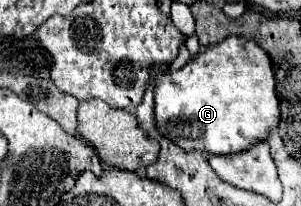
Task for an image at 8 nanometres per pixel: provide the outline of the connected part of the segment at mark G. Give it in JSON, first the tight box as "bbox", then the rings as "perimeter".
{"bbox":[154,37,280,155],"perimeter":[[[226,37],[224,41],[206,47],[206,51],[192,57],[182,69],[162,73],[154,87],[156,125],[162,135],[176,141],[182,149],[200,149],[210,155],[242,153],[260,141],[266,141],[270,131],[280,123],[280,99],[276,93],[276,77],[272,59],[252,39]]]}

